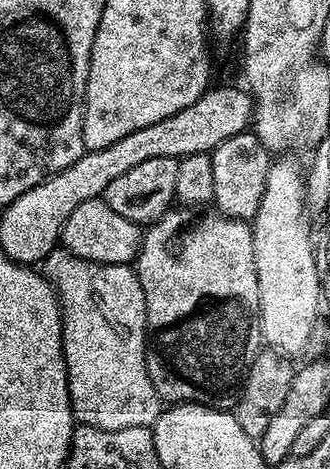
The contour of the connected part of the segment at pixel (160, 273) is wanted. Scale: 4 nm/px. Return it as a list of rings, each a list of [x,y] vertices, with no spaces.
[[[172,207],[168,209],[167,212],[159,218],[159,220],[153,221],[150,225],[146,226],[145,232],[142,234],[139,242],[139,252],[133,262],[133,268],[136,275],[139,276],[141,291],[145,291],[145,311],[147,312],[147,370],[149,371],[149,379],[153,383],[153,387],[157,392],[159,392],[160,398],[162,398],[164,402],[186,403],[189,405],[207,405],[210,407],[210,409],[231,411],[234,410],[235,404],[237,404],[239,401],[239,394],[243,391],[243,378],[246,377],[256,353],[260,352],[261,349],[261,334],[259,332],[259,292],[257,291],[255,256],[253,255],[253,235],[251,234],[251,226],[246,221],[234,221],[232,217],[225,217],[218,211],[210,211],[211,213],[203,212],[207,211],[195,212],[187,207]]]

